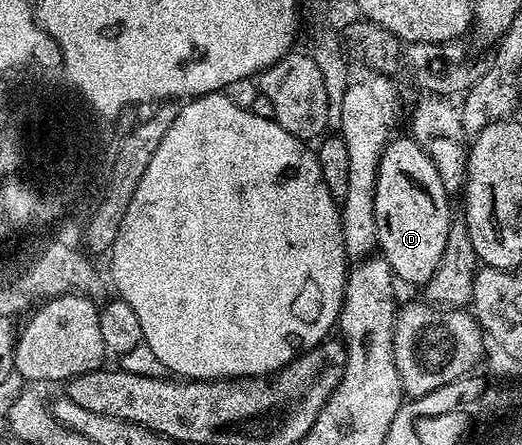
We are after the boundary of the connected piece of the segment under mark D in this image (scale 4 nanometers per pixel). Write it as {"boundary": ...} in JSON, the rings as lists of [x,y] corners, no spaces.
{"boundary":[[[412,135],[390,139],[382,150],[375,178],[374,216],[376,247],[398,281],[424,286],[436,273],[451,223],[450,195],[439,182],[439,170]]]}

